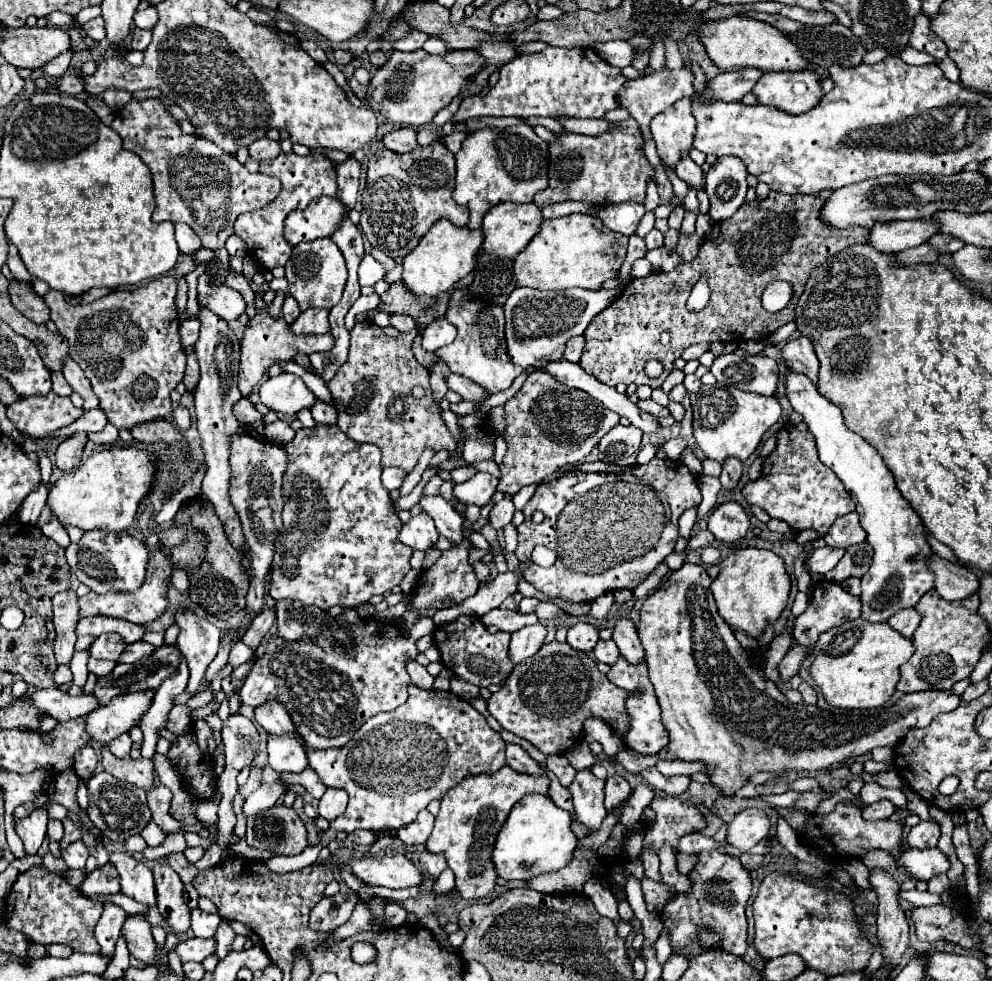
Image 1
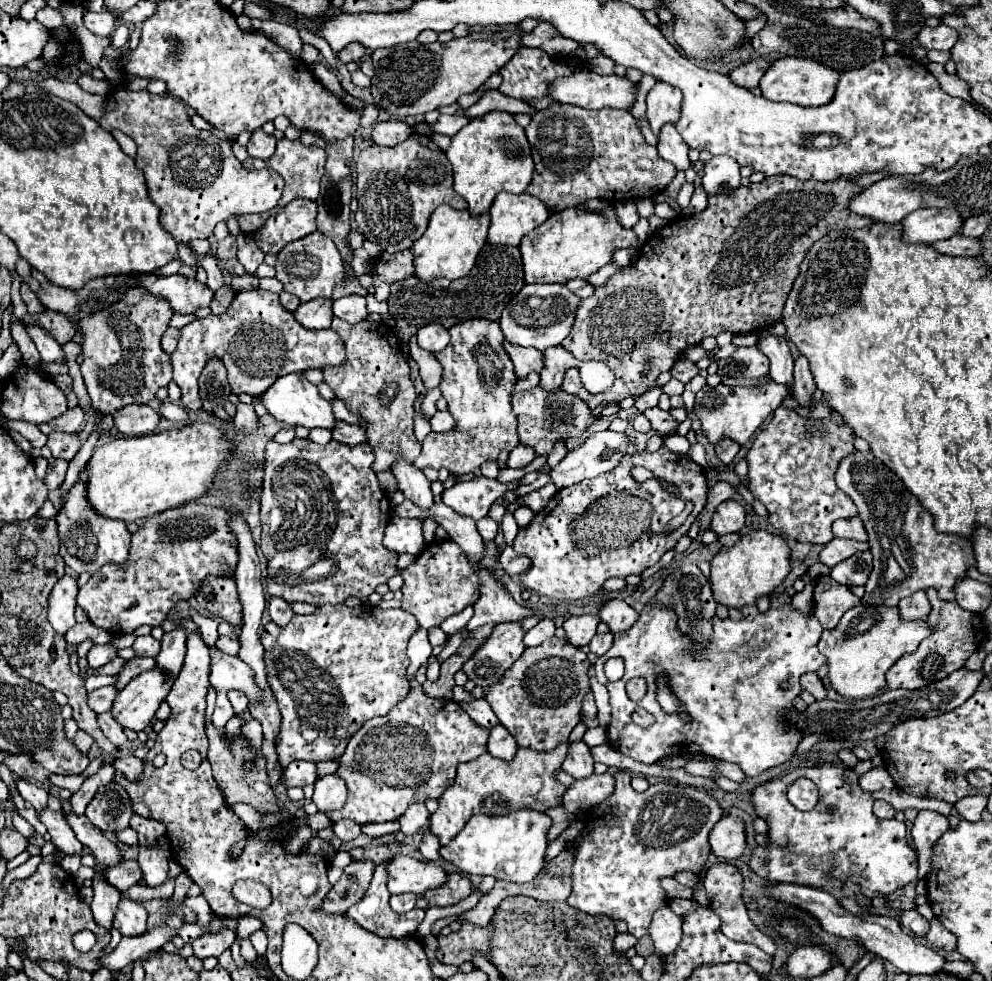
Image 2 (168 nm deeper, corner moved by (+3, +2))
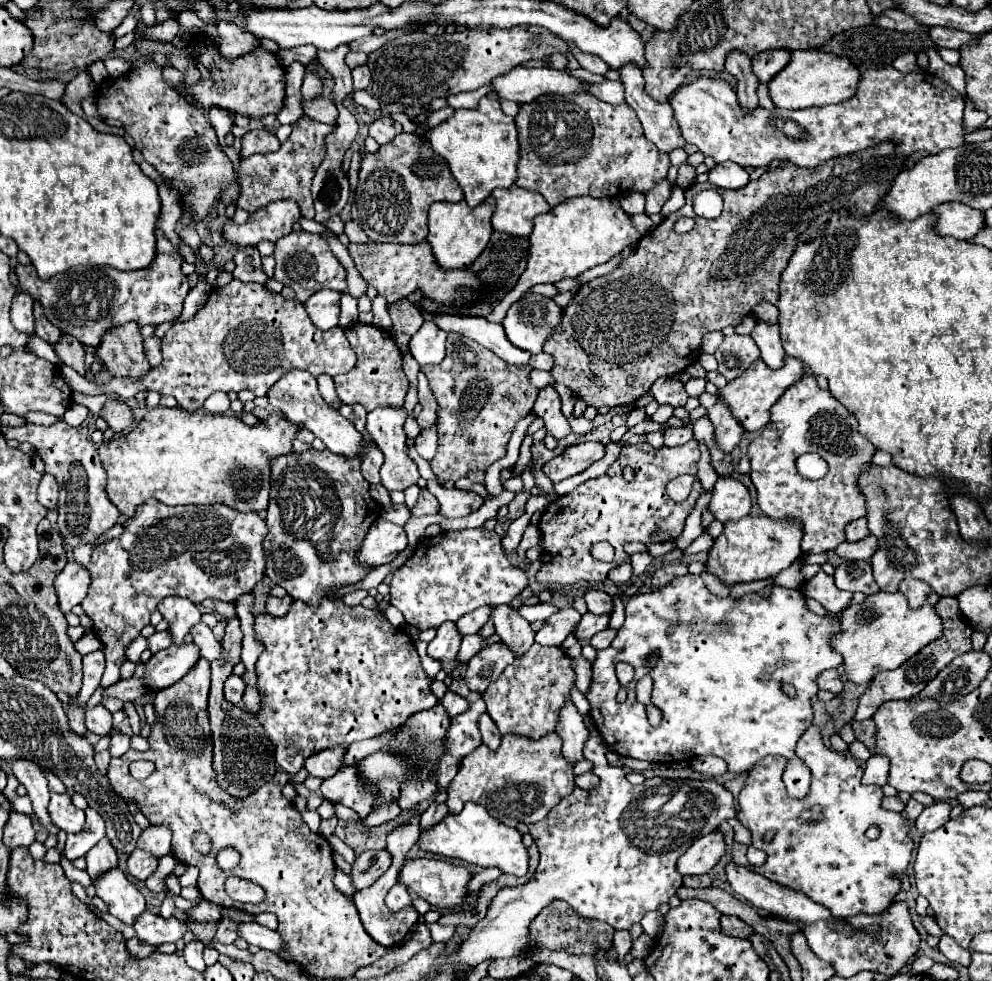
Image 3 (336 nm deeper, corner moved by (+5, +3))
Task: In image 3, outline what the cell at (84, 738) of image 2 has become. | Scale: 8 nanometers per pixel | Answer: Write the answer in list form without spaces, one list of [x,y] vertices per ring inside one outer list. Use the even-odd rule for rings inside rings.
[[[74,707],[68,711],[68,721],[70,721],[70,727],[78,733],[78,735],[86,735],[86,725],[84,725],[84,711],[86,707]]]

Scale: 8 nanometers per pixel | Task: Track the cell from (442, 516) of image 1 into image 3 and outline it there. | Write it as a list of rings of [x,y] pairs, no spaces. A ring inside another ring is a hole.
[[[378,407],[376,411],[370,411],[368,413],[368,421],[366,421],[366,429],[370,431],[370,435],[374,437],[376,445],[380,447],[380,451],[384,453],[384,465],[382,465],[382,485],[388,489],[388,491],[404,491],[406,487],[414,485],[418,481],[418,467],[416,463],[406,455],[406,435],[402,431],[402,425],[406,421],[406,411],[404,407]]]

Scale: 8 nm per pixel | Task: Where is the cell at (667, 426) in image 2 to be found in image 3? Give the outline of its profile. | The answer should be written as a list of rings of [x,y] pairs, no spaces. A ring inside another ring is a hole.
[[[668,427],[664,429],[664,445],[668,447],[678,447],[678,445],[684,445],[692,439],[692,427]]]

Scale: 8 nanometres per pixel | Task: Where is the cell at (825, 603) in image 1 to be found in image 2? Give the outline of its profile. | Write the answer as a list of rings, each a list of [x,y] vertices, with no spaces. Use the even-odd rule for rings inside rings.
[[[822,576],[814,586],[814,610],[812,614],[818,618],[822,628],[834,628],[842,614],[860,604],[850,588],[834,582],[830,576]]]

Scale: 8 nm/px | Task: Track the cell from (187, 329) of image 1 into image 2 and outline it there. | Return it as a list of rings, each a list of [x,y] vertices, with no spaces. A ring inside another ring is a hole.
[[[168,328],[162,336],[162,346],[166,348],[166,352],[174,352],[176,348],[176,342],[178,342],[178,328]]]

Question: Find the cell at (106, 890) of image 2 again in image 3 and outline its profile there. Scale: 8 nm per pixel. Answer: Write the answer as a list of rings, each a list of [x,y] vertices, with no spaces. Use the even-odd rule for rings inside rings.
[[[104,837],[100,843],[96,843],[96,845],[86,853],[86,863],[88,863],[88,869],[86,869],[86,871],[88,871],[88,875],[90,875],[92,879],[118,865],[116,849],[112,847],[112,843],[110,843],[108,837]]]

